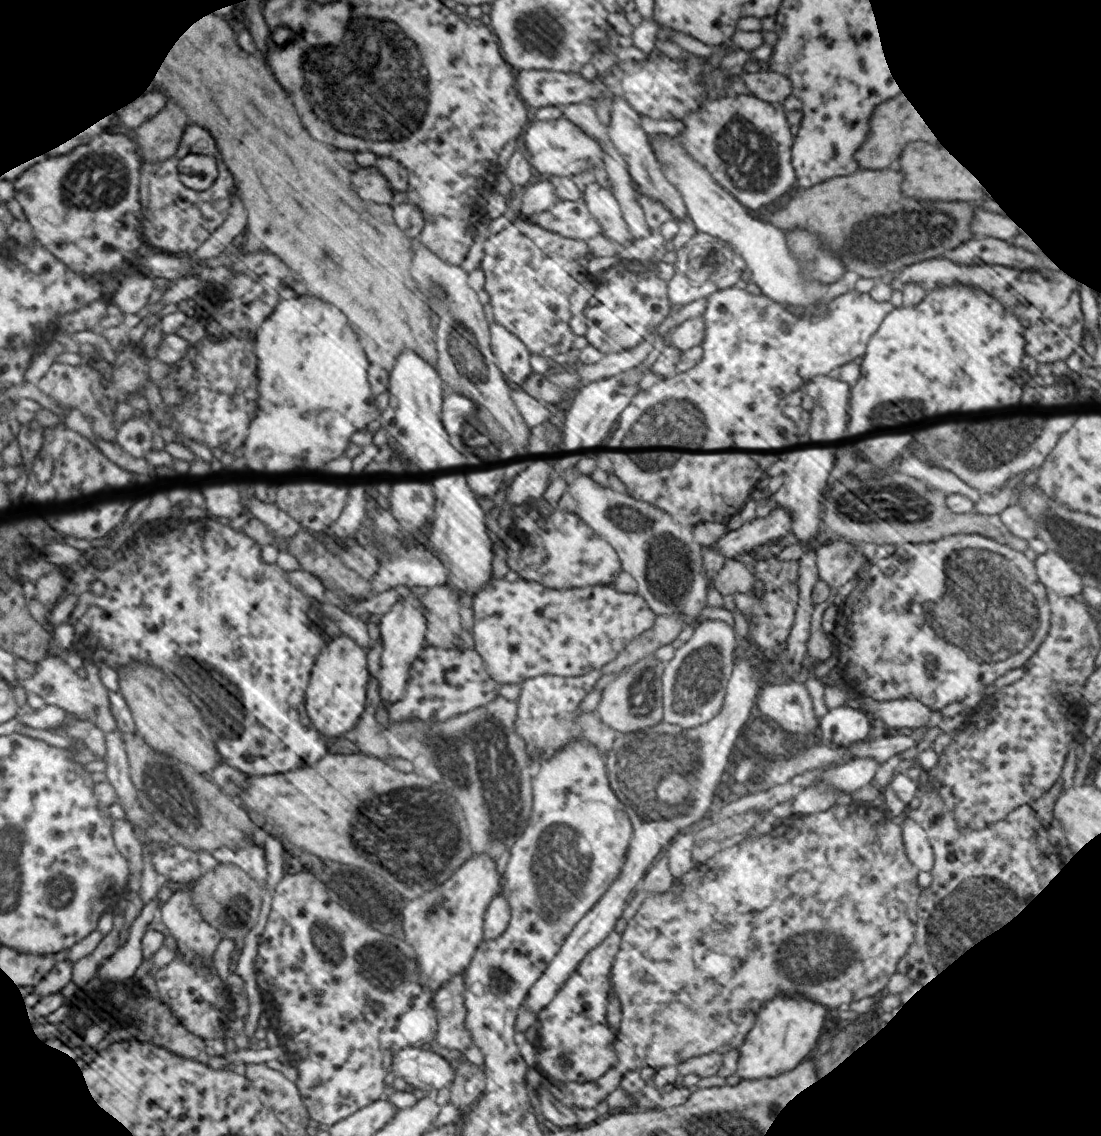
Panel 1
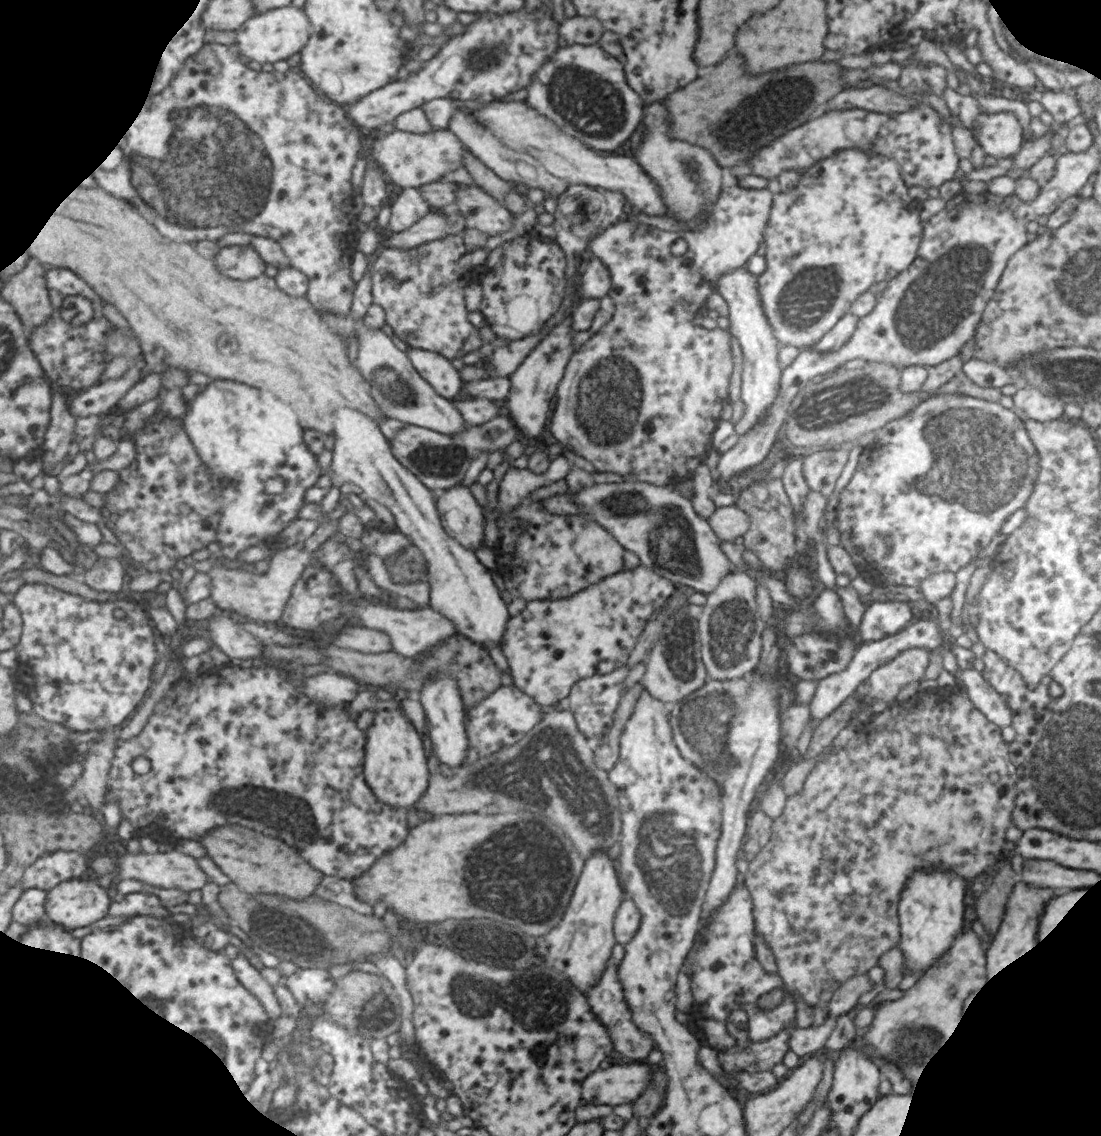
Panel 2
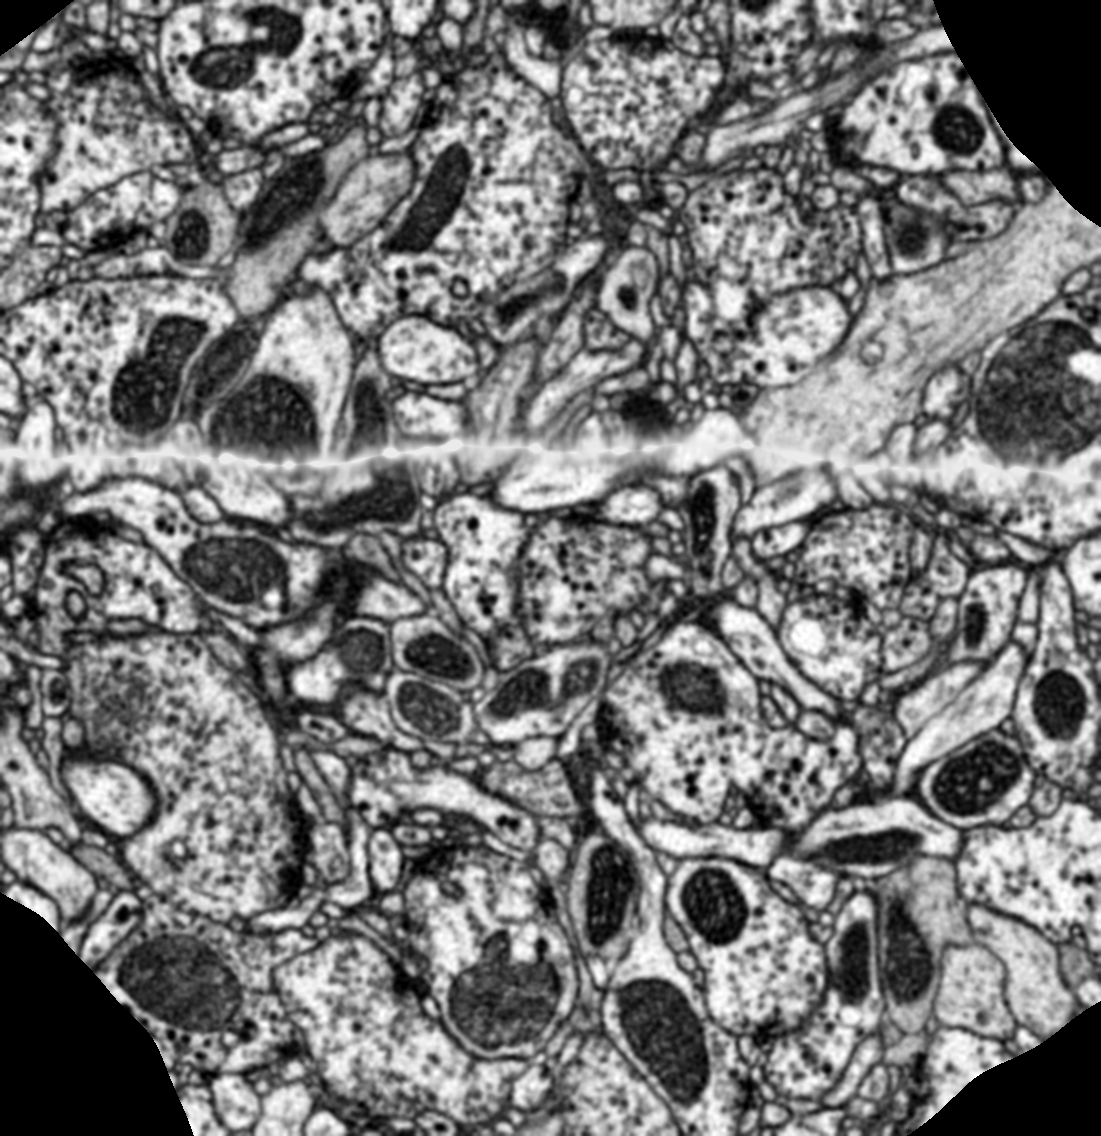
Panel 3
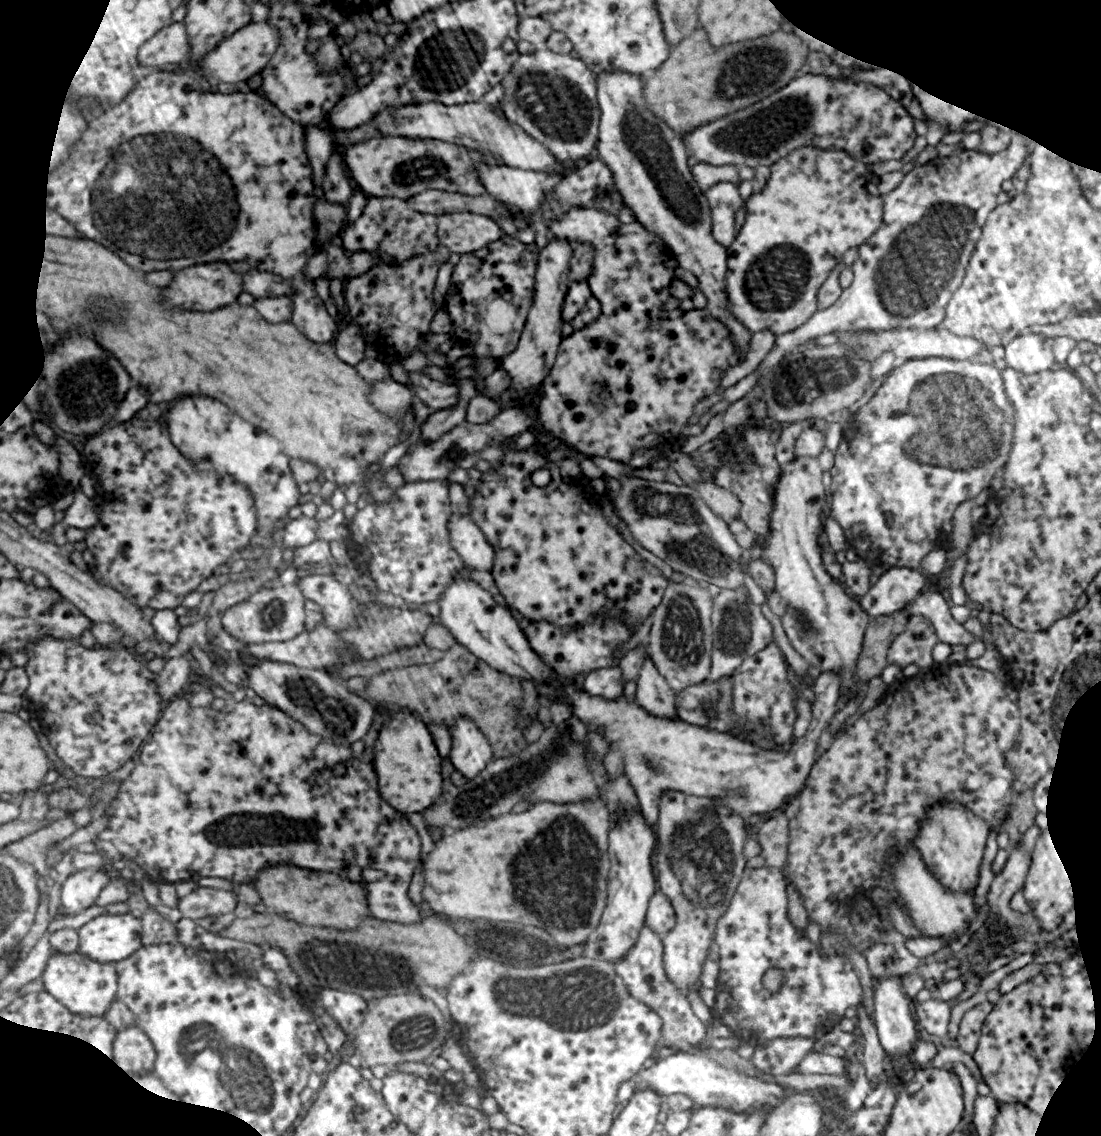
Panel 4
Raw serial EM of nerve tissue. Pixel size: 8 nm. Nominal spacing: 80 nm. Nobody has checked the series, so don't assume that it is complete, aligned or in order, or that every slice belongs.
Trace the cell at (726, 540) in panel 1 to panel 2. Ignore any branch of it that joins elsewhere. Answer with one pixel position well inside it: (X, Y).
(928, 313)

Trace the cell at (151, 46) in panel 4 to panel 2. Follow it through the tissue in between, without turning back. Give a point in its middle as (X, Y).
(231, 10)

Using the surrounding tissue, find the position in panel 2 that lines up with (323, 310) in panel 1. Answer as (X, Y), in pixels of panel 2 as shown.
(241, 394)

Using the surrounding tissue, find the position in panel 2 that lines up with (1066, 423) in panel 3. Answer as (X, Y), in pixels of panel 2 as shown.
(219, 137)

